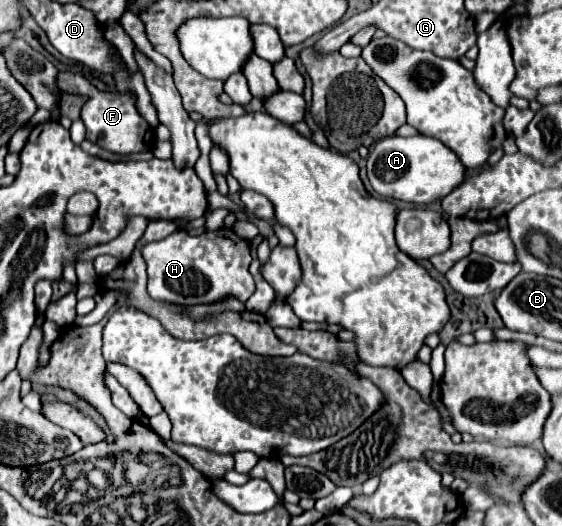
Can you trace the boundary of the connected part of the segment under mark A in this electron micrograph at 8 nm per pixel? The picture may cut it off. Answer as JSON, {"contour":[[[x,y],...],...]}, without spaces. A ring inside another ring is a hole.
{"contour":[[[428,135],[414,137],[384,137],[376,141],[368,155],[368,179],[372,189],[390,199],[400,199],[414,205],[426,205],[444,199],[466,179],[466,169],[460,165],[456,153],[452,153],[442,141]]]}

